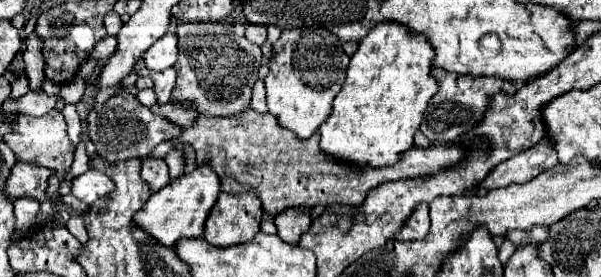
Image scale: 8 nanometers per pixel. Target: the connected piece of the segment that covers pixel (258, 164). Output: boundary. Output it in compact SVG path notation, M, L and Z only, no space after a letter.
M248 109L248 111L234 115L234 117L204 117L204 115L200 115L194 121L194 125L182 129L180 137L176 137L172 143L174 143L174 149L178 149L178 151L182 151L184 145L194 147L196 165L210 163L210 167L214 169L214 173L220 179L220 189L224 193L248 193L248 191L252 191L260 199L262 209L272 217L276 213L282 213L282 211L292 209L292 207L314 207L314 205L330 205L330 203L344 203L344 205L358 207L366 199L366 193L370 189L382 185L384 181L436 175L436 171L456 165L460 161L460 157L466 155L466 149L456 147L456 145L432 145L428 149L410 147L410 151L406 151L406 155L402 155L400 163L392 167L392 171L390 169L356 169L356 167L346 167L346 165L332 161L328 155L324 155L320 151L318 141L320 141L318 133L306 141L296 139L296 135L292 131L286 131L284 127L280 127L278 121L270 113L262 115L262 113L256 113L254 109Z

